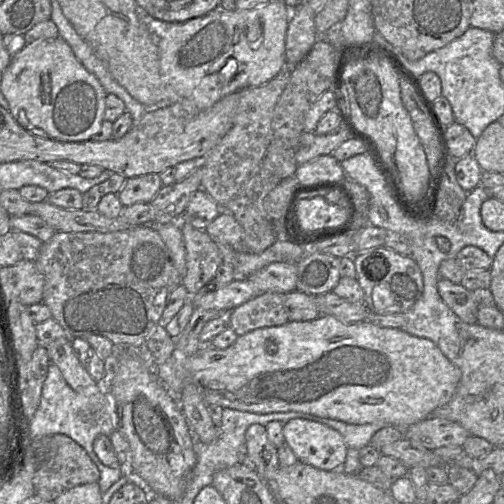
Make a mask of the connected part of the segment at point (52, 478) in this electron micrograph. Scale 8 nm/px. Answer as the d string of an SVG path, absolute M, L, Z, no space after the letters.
M54 434L32 440L38 466L34 476L36 495L45 501L54 501L73 487L98 482L100 472L86 451L64 434Z

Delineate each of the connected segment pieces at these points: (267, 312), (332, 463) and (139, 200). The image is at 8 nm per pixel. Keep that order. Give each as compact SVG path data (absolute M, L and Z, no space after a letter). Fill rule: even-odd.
M267 291L237 306L228 313L228 327L241 336L258 328L286 324L285 294Z
M291 419L283 425L285 442L298 461L331 471L342 469L348 446L335 429L308 419Z
M146 174L126 179L117 195L123 207L150 203L161 187L159 174Z

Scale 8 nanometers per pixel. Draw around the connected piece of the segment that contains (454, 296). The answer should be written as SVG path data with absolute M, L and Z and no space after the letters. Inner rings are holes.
M439 278L437 289L446 305L463 322L468 324L477 323L479 305L474 299L472 291L444 278Z

